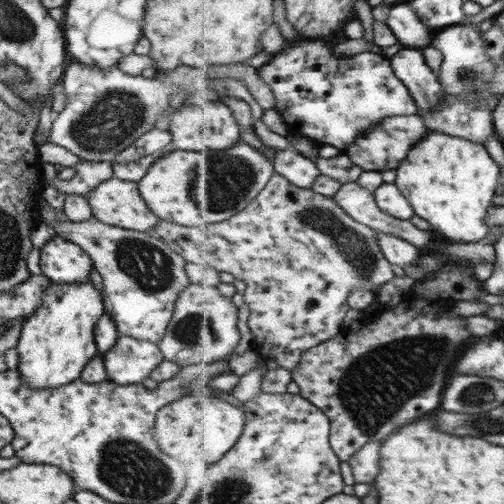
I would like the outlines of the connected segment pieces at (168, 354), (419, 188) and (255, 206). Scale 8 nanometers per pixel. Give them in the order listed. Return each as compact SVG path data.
M189 284L178 295L166 334L158 342L163 358L180 366L212 364L232 355L243 341L238 328L240 310L233 297L224 296L218 287Z
M448 133L430 134L426 136L410 154L410 160L402 164L398 170L396 184L408 192L407 197L412 200L412 206L416 208L418 216L426 218L434 226L434 231L442 234L444 238L452 242L479 242L483 243L484 238L490 234L488 224L489 213L495 207L494 198L496 190L501 184L502 172L500 164L490 156L488 148L482 144L476 144L472 140L462 140L460 136L452 136Z
M276 174L271 183L250 203L250 205L233 217L231 220L214 223L208 226L208 224L202 224L200 227L180 227L180 224L159 220L159 224L148 232L148 235L164 241L170 245L180 256L184 257L184 260L190 262L198 262L200 265L212 265L216 267L220 272L228 278L234 278L239 281L245 281L247 283L247 290L245 291L245 297L247 304L251 308L251 316L249 317L249 326L254 331L256 337L257 350L264 354L268 359L275 360L280 367L283 367L292 373L296 368L300 367L300 362L304 359L304 354L311 351L312 348L328 342L328 340L335 339L341 334L344 328L344 318L348 316L351 305L351 294L359 289L367 289L374 292L380 292L386 285L395 280L396 274L394 273L394 266L392 261L388 260L386 253L382 245L380 245L380 235L378 231L373 229L367 224L362 224L360 221L356 221L338 203L335 197L329 197L324 193L319 193L311 188L302 188L293 184L286 176Z

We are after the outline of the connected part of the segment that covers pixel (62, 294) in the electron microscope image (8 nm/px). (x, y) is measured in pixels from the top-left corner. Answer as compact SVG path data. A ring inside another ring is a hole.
M91 281L49 285L40 308L25 319L16 346L19 356L17 370L32 390L56 388L74 382L81 376L86 364L100 355L94 338L94 327L104 313L103 295Z

